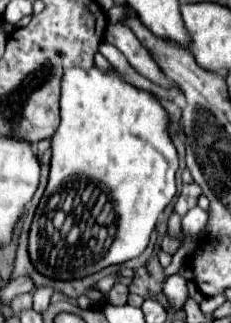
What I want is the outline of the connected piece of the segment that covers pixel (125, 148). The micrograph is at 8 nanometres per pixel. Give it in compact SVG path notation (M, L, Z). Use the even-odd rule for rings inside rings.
M67 69L61 85L61 125L57 127L51 145L53 157L49 183L29 233L29 253L33 265L41 273L55 279L79 279L97 273L109 265L121 265L145 251L157 225L159 213L171 203L177 193L175 173L179 161L177 149L169 135L169 123L169 113L159 103L159 99L153 93L125 81L125 77L117 69ZM75 177L91 177L91 181L71 181ZM51 193L65 193L65 199L69 199L63 201L67 211L65 221L77 221L77 225L67 233L55 231L49 237L47 245L43 245L39 219L43 217L43 209Z

